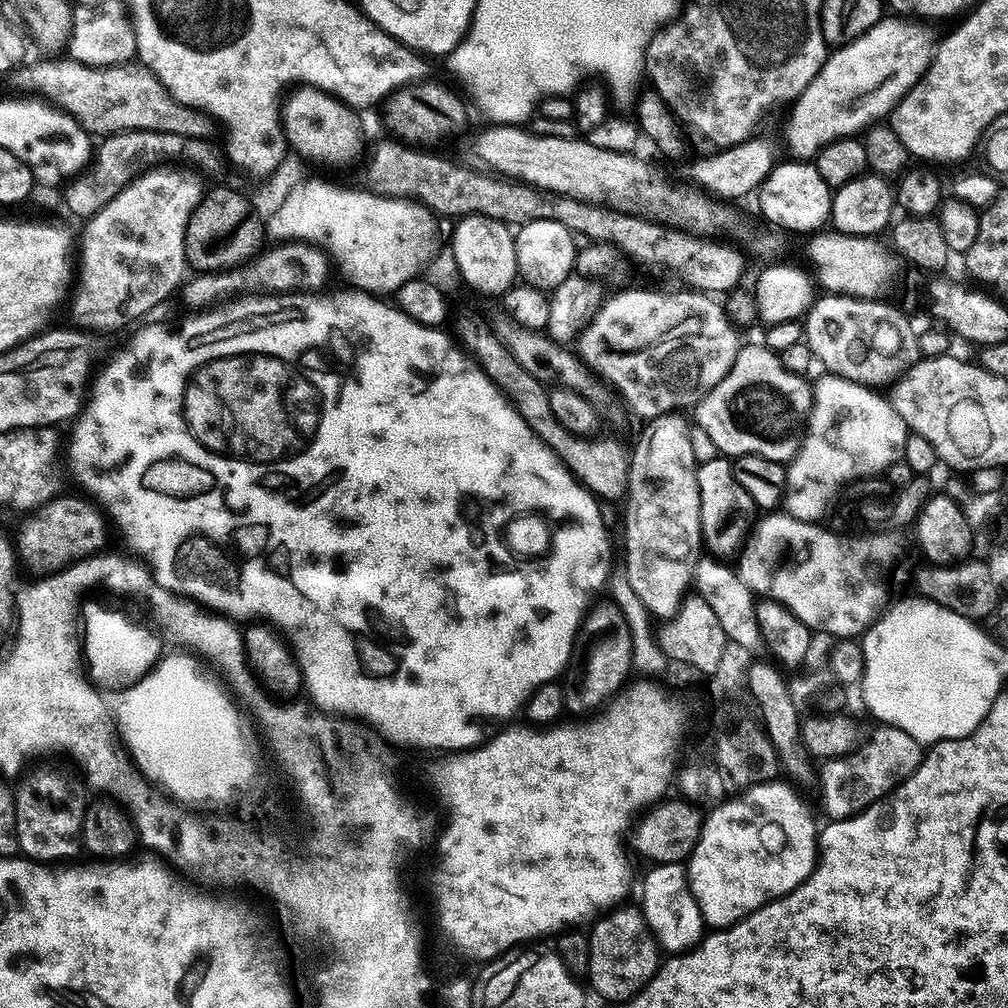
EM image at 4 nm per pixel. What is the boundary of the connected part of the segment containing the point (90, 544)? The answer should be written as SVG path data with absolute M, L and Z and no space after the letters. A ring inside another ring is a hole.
M62 494L27 517L29 520L20 528L20 544L18 540L18 552L23 559L25 556L41 564L44 570L59 570L85 556L97 555L103 549L100 547L108 540L105 513L91 499L80 496Z

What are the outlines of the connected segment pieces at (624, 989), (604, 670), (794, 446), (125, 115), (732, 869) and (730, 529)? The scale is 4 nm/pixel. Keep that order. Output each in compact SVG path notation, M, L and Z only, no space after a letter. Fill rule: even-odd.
M617 906L605 911L591 925L592 932L587 933L586 980L590 988L592 983L593 990L604 1000L621 1000L621 1002L631 1000L652 981L652 977L659 972L662 963L662 949L656 942L656 935L649 930L643 911L636 906L624 907Z
M615 606L599 608L600 607L597 607L595 611L585 619L582 625L583 635L585 637L588 635L588 649L585 650L584 657L580 660L580 673L576 676L576 688L570 688L570 686L564 688L565 709L567 709L569 713L573 712L573 714L576 715L573 717L576 718L588 718L593 714L599 713L601 709L623 689L620 687L627 682L628 675L633 675L634 672L631 658L630 630L627 629L627 624L622 614Z
M745 343L726 378L696 403L695 423L710 434L717 453L725 457L761 456L779 464L790 462L800 453L808 426L808 420L802 420L798 412L812 406L814 388L806 381L804 376L786 370L779 355L765 348L763 343ZM786 396L796 406L794 410L784 408Z
M71 58L44 59L48 60L29 63L23 69L24 80L32 87L29 89L71 114L93 137L103 138L114 132L154 130L187 136L189 140L207 141L208 135L218 127L217 121L203 109L178 102L158 77L139 62L96 67Z
M777 778L768 783L746 788L742 794L737 795L735 798L728 798L725 804L718 805L709 816L707 813L703 817L700 825L700 837L694 846L692 855L686 861L686 867L688 870L688 885L698 902L698 910L702 914L704 923L709 929L719 930L729 928L731 924L737 924L738 921L745 920L751 912L757 912L764 904L769 904L772 900L779 898L779 896L785 896L788 892L795 890L816 869L818 863L818 823L816 824L816 816L812 813L811 806L790 785L783 784L782 781L783 779Z
M723 455L717 456L710 462L701 464L697 470L698 491L701 498L701 534L707 547L712 547L719 557L728 558L735 553L747 539L752 525L758 516L754 498L738 486L734 478L732 460Z

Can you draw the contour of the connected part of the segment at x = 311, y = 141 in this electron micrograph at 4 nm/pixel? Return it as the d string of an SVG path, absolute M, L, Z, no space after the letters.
M296 86L283 97L280 123L284 126L284 138L291 151L293 148L300 155L312 160L350 160L360 152L360 120L356 116L359 115L337 96L323 92L321 88Z

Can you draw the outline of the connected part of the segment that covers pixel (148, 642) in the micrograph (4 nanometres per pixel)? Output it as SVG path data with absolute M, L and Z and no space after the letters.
M88 603L82 608L82 656L91 683L97 689L109 688L115 694L132 687L158 660L156 640L146 625L135 624L116 608Z

